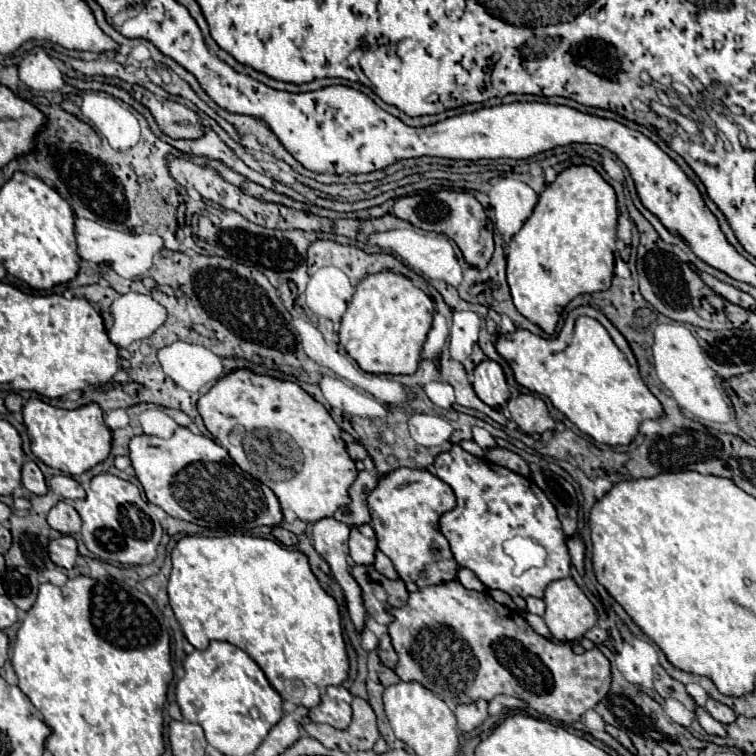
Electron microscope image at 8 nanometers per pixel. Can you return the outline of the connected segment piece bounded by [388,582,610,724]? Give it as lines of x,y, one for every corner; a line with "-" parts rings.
460,582
440,586
426,586
410,594
408,604
392,610
394,622
388,626
392,646
398,654
394,672
404,682
420,682
424,688
436,692
450,706
462,704
462,694
470,700
490,702
498,694
524,700
532,710
564,722
578,722
580,716
594,708
610,690
610,662
598,650
588,650
582,656
574,654
568,642
554,644
538,636
518,612
500,606
490,594
464,588

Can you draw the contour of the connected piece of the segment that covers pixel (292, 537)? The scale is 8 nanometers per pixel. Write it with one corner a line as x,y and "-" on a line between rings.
274,526
274,528
272,528
272,536
274,536
278,542
282,542
284,546
296,546
296,542
298,542
296,534
292,534
290,530
284,530
284,528
280,528
280,526

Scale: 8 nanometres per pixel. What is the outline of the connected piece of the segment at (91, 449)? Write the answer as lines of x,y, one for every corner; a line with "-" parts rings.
32,398
24,404
22,414
32,454
50,468
76,476
90,470
110,454
112,432
104,424
102,410
98,404
86,404
76,410
62,410
42,402
40,398

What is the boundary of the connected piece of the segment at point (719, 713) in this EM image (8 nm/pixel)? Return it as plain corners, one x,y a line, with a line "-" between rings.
710,698
710,700
708,700
706,710
708,710
708,712
710,712
710,716
712,716
714,720
718,720
720,724
732,724
732,722
736,720
736,712
734,712
732,708
728,708
728,706
724,706
724,704
716,702
714,698

